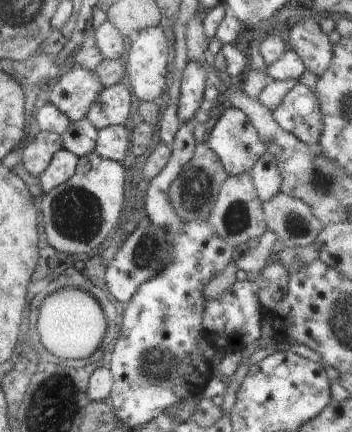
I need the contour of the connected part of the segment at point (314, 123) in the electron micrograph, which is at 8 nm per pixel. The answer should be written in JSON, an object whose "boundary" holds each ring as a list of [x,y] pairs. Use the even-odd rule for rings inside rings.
{"boundary":[[[297,82],[271,114],[285,132],[290,132],[308,147],[319,142],[323,130],[322,114],[318,100],[308,86]]]}

